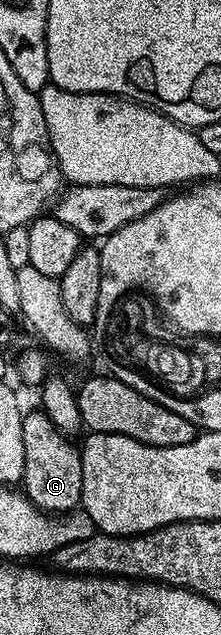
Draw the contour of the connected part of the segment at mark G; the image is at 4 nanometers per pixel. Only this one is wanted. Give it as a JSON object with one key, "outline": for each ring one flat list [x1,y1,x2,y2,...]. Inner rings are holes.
{"outline":[[43,411,24,413,22,423,22,451,26,454,22,492,43,513,63,515,80,505,82,495,81,450,56,429]]}

